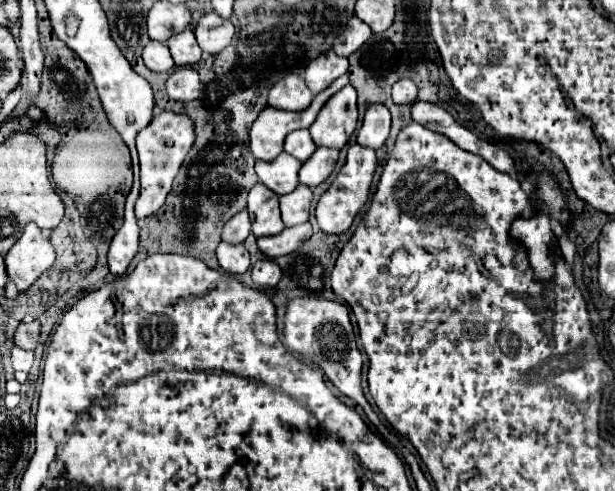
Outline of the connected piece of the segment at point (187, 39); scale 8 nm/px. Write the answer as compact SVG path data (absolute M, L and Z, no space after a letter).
M185 29L177 35L173 35L167 41L167 47L171 49L171 57L175 59L177 67L185 65L195 65L201 59L201 49L195 41L195 33L191 29Z

